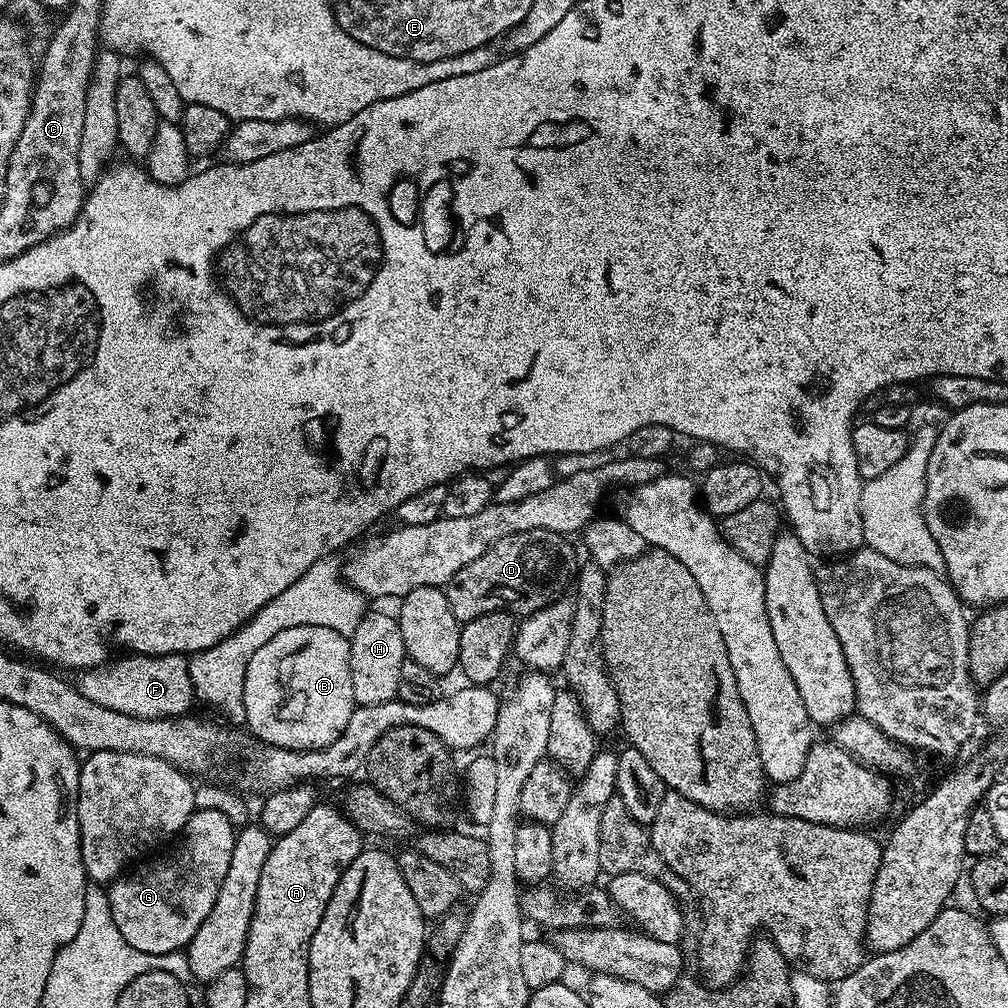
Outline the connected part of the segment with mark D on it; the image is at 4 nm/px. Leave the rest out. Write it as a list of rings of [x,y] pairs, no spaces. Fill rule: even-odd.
[[[541,528],[498,538],[448,581],[446,591],[454,618],[463,625],[482,614],[505,610],[523,618],[561,599],[574,580],[572,548],[564,540],[561,533]]]

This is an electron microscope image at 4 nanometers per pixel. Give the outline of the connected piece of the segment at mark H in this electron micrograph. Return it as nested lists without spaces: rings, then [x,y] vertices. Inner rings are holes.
[[[369,611],[362,618],[362,622],[358,622],[348,645],[350,646],[350,682],[354,686],[354,698],[357,705],[377,704],[378,702],[390,702],[396,699],[398,674],[402,670],[402,662],[406,659],[399,619],[395,615],[387,616],[384,612]]]

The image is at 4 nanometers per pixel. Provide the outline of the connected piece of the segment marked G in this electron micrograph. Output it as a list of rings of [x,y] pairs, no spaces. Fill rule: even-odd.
[[[197,807],[184,827],[184,841],[176,852],[176,860],[164,860],[153,868],[140,868],[137,872],[129,871],[111,881],[107,894],[114,926],[118,926],[122,938],[126,938],[134,950],[142,950],[142,954],[170,954],[187,949],[194,934],[198,934],[198,926],[206,922],[206,914],[214,910],[214,898],[218,898],[218,890],[222,890],[222,878],[226,878],[226,870],[230,870],[236,833],[237,829],[230,818],[222,814],[220,809]]]

